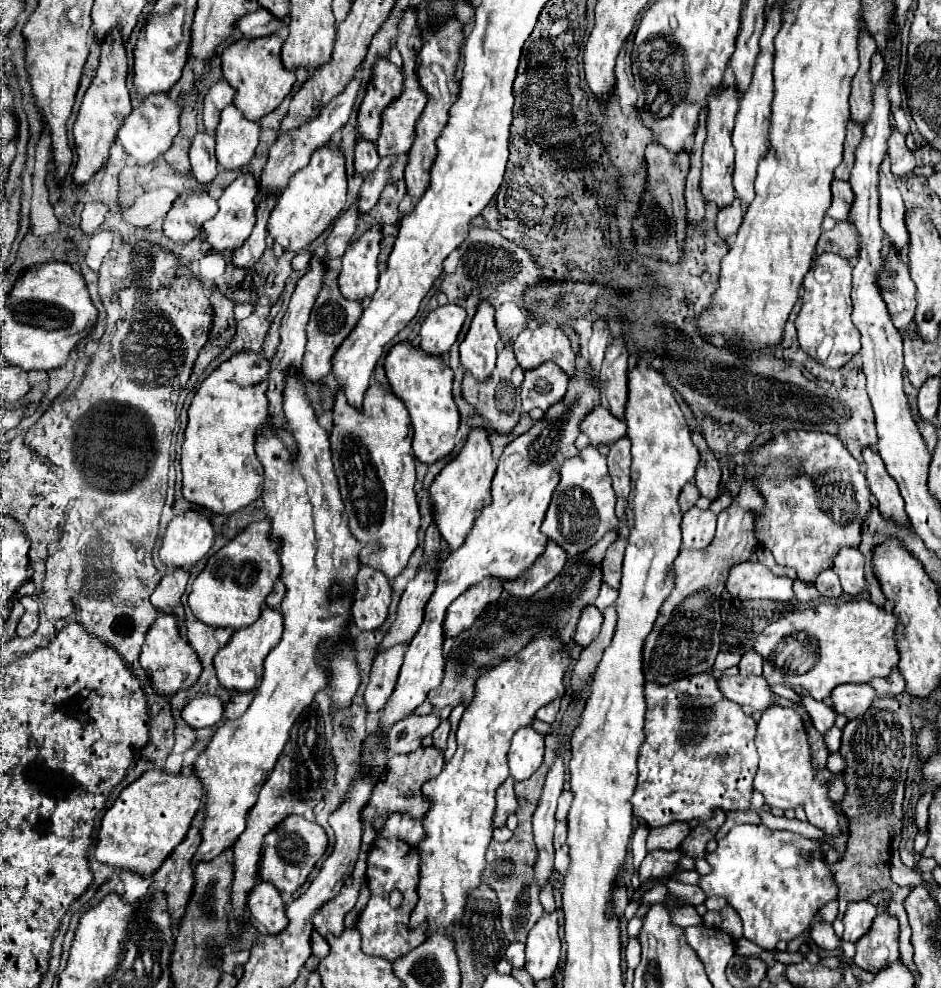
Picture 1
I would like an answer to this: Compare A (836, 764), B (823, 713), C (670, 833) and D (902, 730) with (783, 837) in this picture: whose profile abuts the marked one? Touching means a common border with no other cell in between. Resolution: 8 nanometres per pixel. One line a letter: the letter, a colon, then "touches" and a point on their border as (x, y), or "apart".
A: apart
B: apart
C: apart
D: touches (835, 881)

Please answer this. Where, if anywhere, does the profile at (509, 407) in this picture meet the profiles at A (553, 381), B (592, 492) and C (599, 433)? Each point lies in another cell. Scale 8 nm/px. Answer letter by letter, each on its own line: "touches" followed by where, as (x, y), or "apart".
A: touches (520, 392)
B: apart
C: apart

